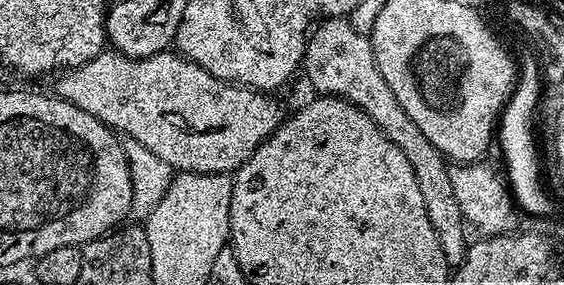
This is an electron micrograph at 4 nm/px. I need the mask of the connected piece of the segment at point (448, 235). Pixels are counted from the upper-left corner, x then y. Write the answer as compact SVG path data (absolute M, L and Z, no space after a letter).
M346 17L322 19L308 33L301 70L307 73L315 92L323 96L346 98L368 114L389 136L389 140L393 140L393 144L405 152L405 160L409 160L413 176L417 176L417 188L421 188L425 212L429 212L429 224L433 224L433 232L437 232L437 244L441 244L441 252L445 252L448 267L456 268L462 264L469 245L468 227L461 212L461 204L457 204L457 195L453 192L453 180L449 180L448 161L436 146L429 144L425 132L421 132L421 128L409 120L405 108L397 104L393 88L385 84L381 68L377 68L370 37L359 32Z

